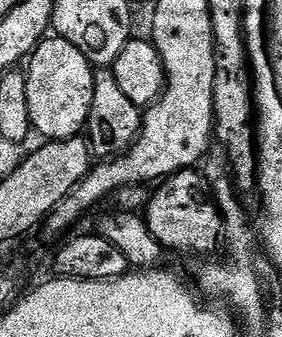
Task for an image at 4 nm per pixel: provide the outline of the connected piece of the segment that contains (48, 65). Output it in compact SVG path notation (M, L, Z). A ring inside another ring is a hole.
M47 38L35 52L30 53L24 71L28 82L28 114L33 131L46 136L42 138L47 141L75 139L85 129L92 110L95 65L87 56L80 54L72 42Z

